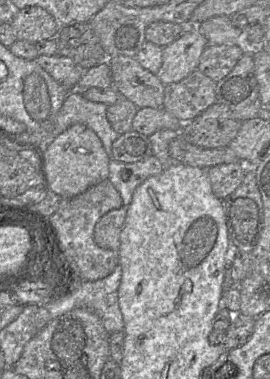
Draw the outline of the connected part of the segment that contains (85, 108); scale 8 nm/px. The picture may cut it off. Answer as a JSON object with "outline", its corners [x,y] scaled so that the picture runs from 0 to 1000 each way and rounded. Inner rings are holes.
{"outline":[[[263,237],[204,311],[196,361],[270,327],[311,327],[359,354],[411,420],[415,380],[441,356],[396,314],[396,280],[385,272],[322,264],[296,237]]]}

